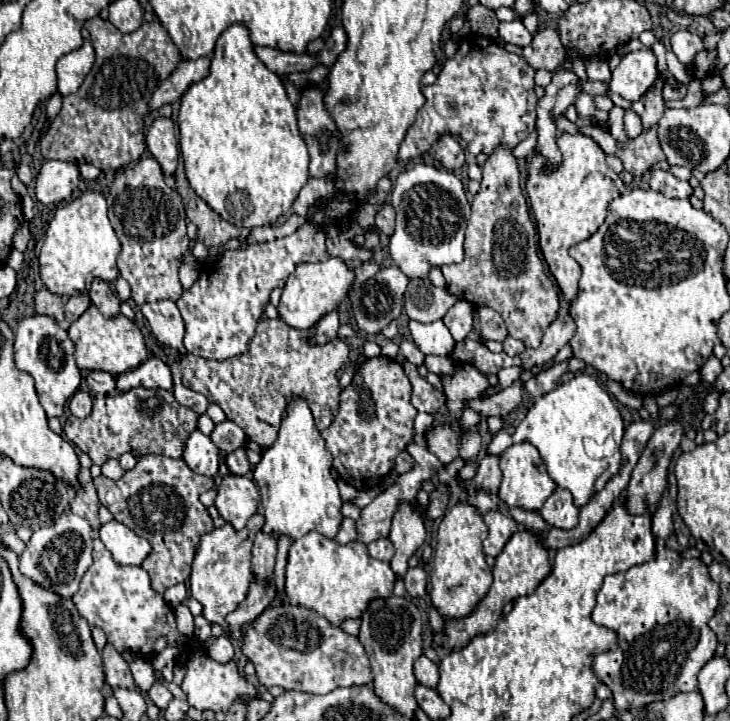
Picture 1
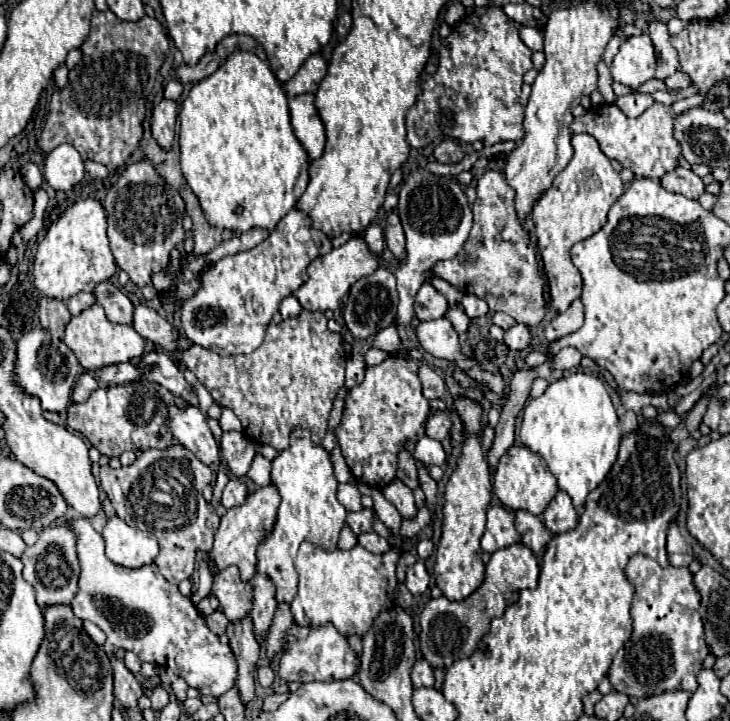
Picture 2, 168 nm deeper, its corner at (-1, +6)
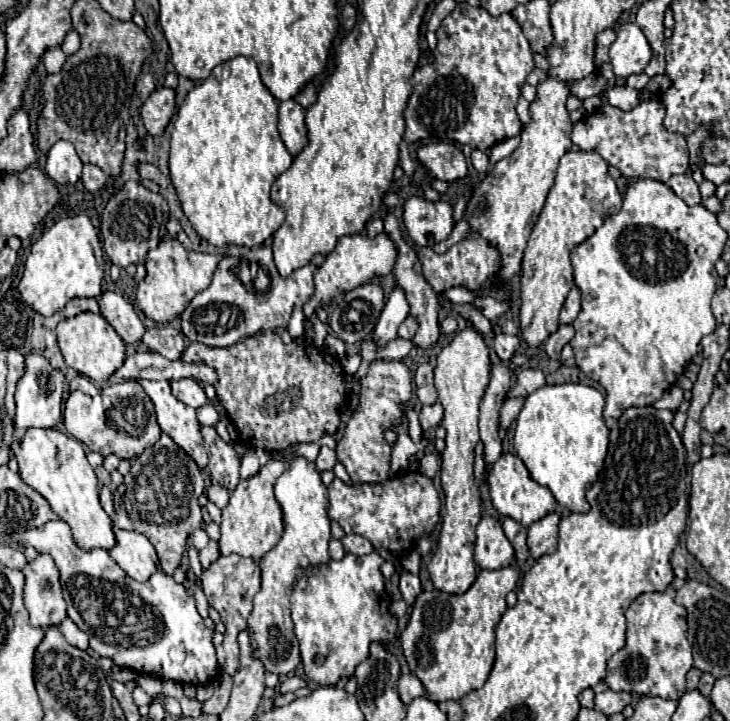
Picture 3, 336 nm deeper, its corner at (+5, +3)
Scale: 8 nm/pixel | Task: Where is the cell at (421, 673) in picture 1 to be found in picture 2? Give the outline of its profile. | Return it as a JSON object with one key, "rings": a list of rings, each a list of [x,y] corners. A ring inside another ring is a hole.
{"rings":[[[420,659],[416,661],[414,669],[412,669],[412,685],[418,689],[418,687],[432,687],[434,685],[434,673],[432,673],[432,667],[426,659]]]}

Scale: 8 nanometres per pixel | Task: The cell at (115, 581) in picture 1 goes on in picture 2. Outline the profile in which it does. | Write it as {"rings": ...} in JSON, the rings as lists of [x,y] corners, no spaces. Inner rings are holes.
{"rings":[[[84,517],[68,519],[68,529],[76,533],[76,553],[80,561],[80,579],[78,579],[78,593],[72,599],[70,607],[72,613],[80,619],[88,619],[94,625],[98,625],[106,633],[106,643],[102,649],[108,655],[114,655],[118,649],[136,653],[142,661],[158,663],[160,667],[172,669],[178,677],[182,677],[190,687],[198,689],[200,695],[212,695],[220,697],[226,693],[234,681],[236,681],[236,659],[228,645],[222,645],[218,641],[218,635],[212,633],[204,621],[204,617],[198,613],[196,605],[184,597],[178,591],[178,585],[168,583],[156,565],[144,565],[140,569],[126,569],[122,565],[112,563],[104,553],[104,537],[92,527],[92,523]]]}

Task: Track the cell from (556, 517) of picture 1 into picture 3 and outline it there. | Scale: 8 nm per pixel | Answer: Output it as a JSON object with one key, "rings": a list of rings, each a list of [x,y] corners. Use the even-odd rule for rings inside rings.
{"rings":[[[550,512],[528,528],[528,546],[534,558],[544,556],[546,552],[554,552],[558,540],[558,522],[560,516],[556,512]]]}

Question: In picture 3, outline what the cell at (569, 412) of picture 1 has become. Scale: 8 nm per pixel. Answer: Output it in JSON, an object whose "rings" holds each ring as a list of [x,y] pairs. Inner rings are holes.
{"rings":[[[554,384],[554,386],[542,386],[536,392],[532,392],[524,408],[520,410],[516,418],[516,436],[514,436],[514,448],[516,454],[522,458],[526,468],[530,470],[530,476],[542,484],[548,486],[554,494],[556,502],[572,512],[588,512],[590,506],[584,498],[586,490],[596,482],[598,472],[604,466],[606,450],[608,450],[608,428],[602,418],[604,410],[604,396],[592,386],[584,384]]]}

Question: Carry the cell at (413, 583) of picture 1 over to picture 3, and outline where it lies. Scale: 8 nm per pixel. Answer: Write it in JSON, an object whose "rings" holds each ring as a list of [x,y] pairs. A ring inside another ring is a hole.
{"rings":[[[404,572],[400,576],[400,592],[402,592],[402,598],[406,604],[412,604],[416,600],[416,596],[422,592],[422,586],[420,586],[420,578],[412,572]]]}

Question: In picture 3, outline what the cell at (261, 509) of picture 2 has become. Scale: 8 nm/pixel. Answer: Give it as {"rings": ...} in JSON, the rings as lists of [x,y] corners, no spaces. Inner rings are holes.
{"rings":[[[270,460],[256,476],[248,480],[240,480],[238,488],[232,492],[228,506],[222,510],[222,524],[220,524],[220,554],[230,556],[238,554],[244,558],[260,560],[274,544],[278,544],[282,536],[282,510],[274,500],[274,480],[288,468],[282,460]]]}

